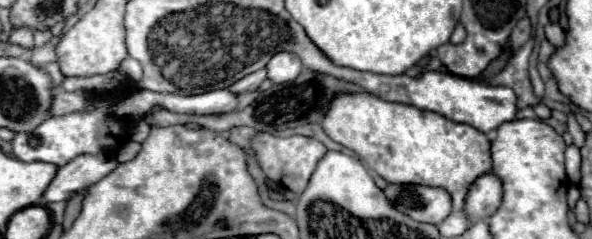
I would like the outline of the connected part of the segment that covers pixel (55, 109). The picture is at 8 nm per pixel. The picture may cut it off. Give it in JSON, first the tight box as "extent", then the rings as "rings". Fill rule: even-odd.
{"extent":[50,89,86,115],"rings":[[[56,89],[52,95],[50,113],[52,115],[66,115],[70,111],[82,111],[86,109],[86,97],[80,93],[68,93],[62,89]]]}

